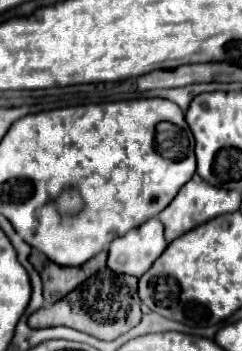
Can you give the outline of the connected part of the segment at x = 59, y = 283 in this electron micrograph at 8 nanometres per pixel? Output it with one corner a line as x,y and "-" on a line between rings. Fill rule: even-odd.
42,252
30,254
30,264
40,272
44,282
44,298
46,304
54,304
60,298
64,298
68,292
72,292
78,284
82,284
86,278
96,274
100,268
106,266
106,252
96,254
82,266
60,266
52,260
48,260

